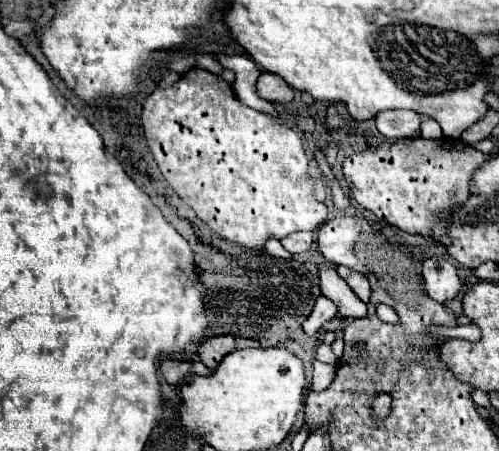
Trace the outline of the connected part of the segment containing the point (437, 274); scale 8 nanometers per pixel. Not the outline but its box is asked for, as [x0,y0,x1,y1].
[423,258,463,304]

